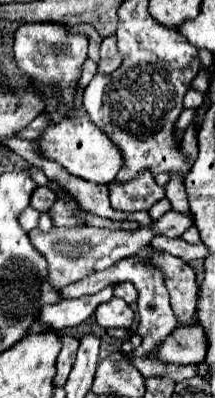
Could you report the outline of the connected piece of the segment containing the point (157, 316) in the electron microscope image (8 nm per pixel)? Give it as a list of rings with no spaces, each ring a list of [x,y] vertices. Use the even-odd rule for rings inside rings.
[[[124,259],[124,261],[118,261],[116,265],[112,265],[110,269],[104,269],[100,273],[90,273],[88,277],[60,289],[60,295],[62,299],[72,299],[72,297],[82,297],[82,295],[94,295],[98,293],[100,289],[104,289],[106,285],[110,283],[120,283],[120,281],[130,281],[136,289],[138,289],[138,313],[140,313],[140,325],[136,329],[136,333],[142,337],[142,345],[132,351],[132,357],[136,357],[136,369],[140,369],[140,373],[144,377],[156,377],[156,375],[166,375],[174,381],[182,381],[182,379],[188,379],[188,377],[194,377],[198,375],[198,365],[188,365],[188,367],[180,367],[180,365],[158,365],[156,359],[150,359],[150,353],[152,349],[162,341],[166,339],[174,327],[178,325],[176,323],[176,317],[172,313],[172,307],[170,307],[170,301],[168,301],[168,291],[164,287],[164,277],[160,277],[160,273],[156,273],[156,269],[152,269],[150,265],[146,265],[144,261],[140,259]]]

